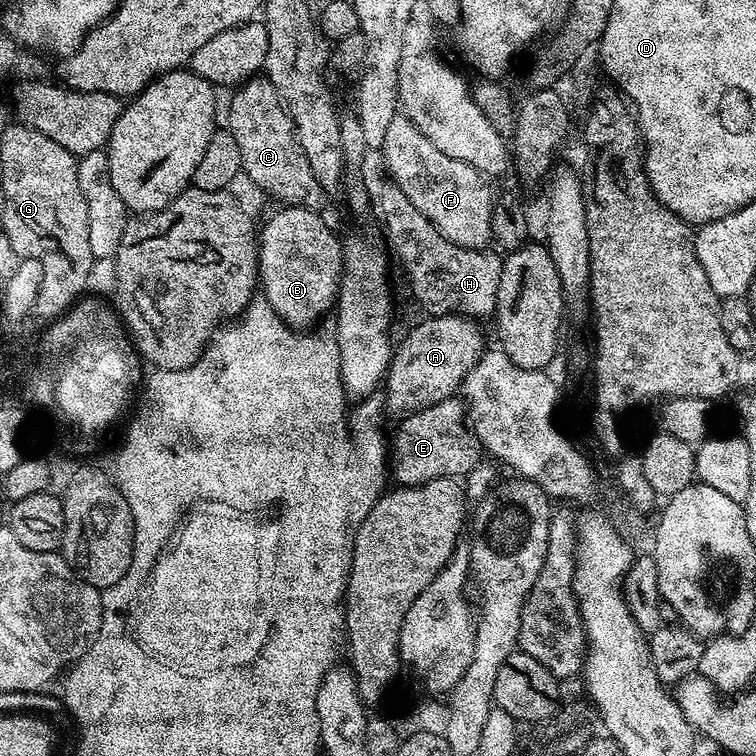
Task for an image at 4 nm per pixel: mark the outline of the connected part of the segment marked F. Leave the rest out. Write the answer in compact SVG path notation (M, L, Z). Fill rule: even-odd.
M398 114L387 127L382 153L388 176L450 242L481 250L489 247L494 195L484 185L485 179L478 169L450 158L450 154L442 154L403 114Z

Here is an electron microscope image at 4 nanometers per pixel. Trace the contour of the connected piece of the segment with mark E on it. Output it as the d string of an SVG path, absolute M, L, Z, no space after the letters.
M463 399L443 400L426 410L409 412L399 423L396 437L390 440L390 476L397 485L425 484L443 476L464 478L481 463L482 449L466 419Z

